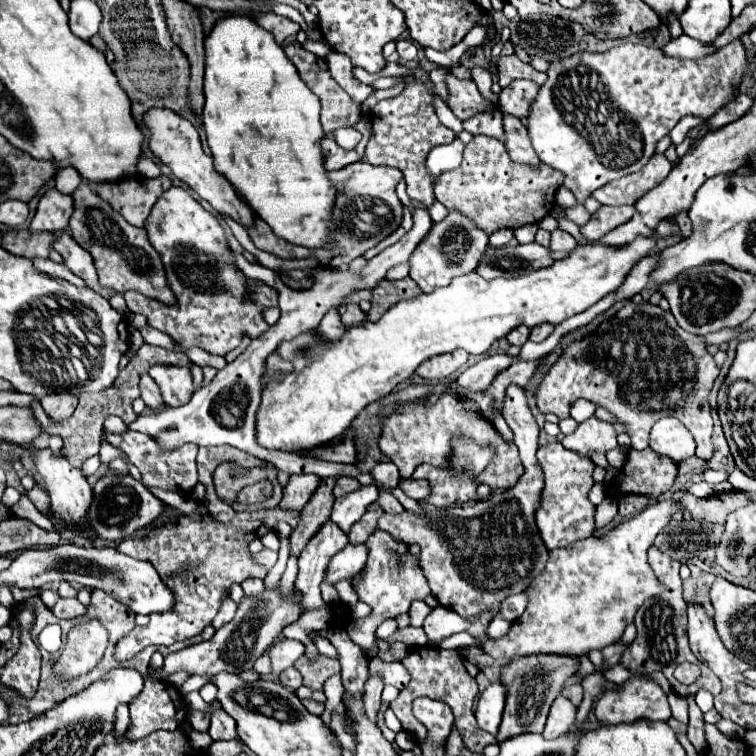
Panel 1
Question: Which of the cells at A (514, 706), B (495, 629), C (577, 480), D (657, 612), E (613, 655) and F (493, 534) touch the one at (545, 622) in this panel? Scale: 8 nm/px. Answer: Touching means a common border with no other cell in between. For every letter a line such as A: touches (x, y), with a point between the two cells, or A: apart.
A: touches (547, 654)
B: touches (502, 636)
C: touches (570, 544)
D: touches (655, 577)
E: touches (608, 645)
F: touches (539, 572)

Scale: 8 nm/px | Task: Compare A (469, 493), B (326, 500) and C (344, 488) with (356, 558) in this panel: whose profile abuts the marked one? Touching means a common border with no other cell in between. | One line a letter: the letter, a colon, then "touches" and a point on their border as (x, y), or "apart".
A: apart
B: apart
C: apart

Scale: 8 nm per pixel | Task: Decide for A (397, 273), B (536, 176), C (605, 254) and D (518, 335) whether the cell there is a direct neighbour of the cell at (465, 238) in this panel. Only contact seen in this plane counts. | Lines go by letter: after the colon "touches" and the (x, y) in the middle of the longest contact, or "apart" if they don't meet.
A: touches (409, 268)
B: touches (470, 220)
C: touches (450, 282)
D: apart

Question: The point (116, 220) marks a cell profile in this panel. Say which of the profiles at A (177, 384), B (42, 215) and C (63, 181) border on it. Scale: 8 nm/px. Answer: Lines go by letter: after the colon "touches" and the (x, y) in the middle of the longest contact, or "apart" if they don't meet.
A: apart
B: touches (72, 209)
C: touches (76, 187)

